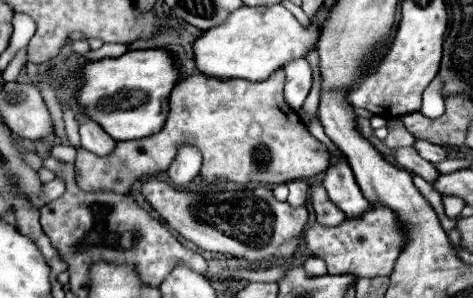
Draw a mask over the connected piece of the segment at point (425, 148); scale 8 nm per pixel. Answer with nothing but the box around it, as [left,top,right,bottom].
[414,139,446,163]

